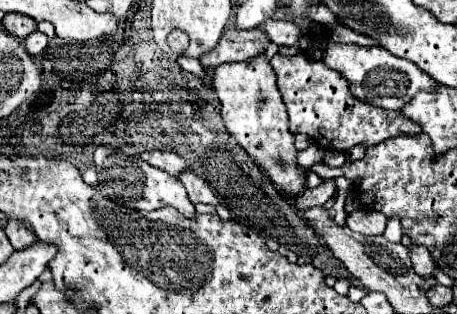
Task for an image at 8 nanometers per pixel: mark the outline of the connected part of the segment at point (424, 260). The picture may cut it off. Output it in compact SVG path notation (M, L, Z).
M403 235L403 239L401 239L401 243L411 249L409 255L411 255L415 273L421 275L421 277L427 277L427 279L431 279L431 281L435 283L435 271L437 271L439 267L437 267L437 263L431 259L431 253L427 251L427 247L417 247L417 245L413 245L411 239L407 239L405 235Z

